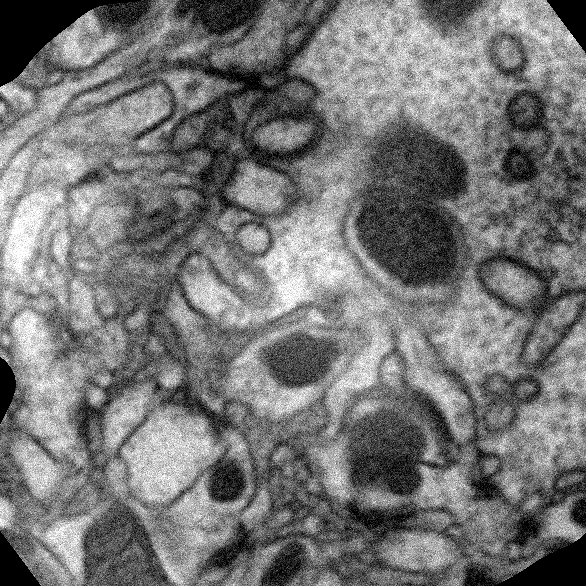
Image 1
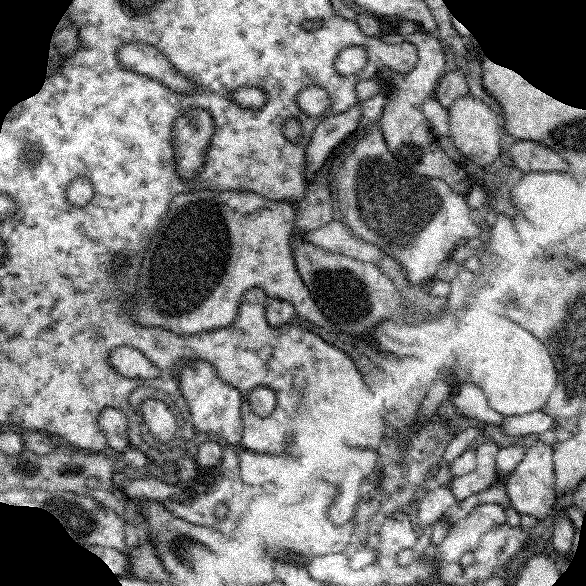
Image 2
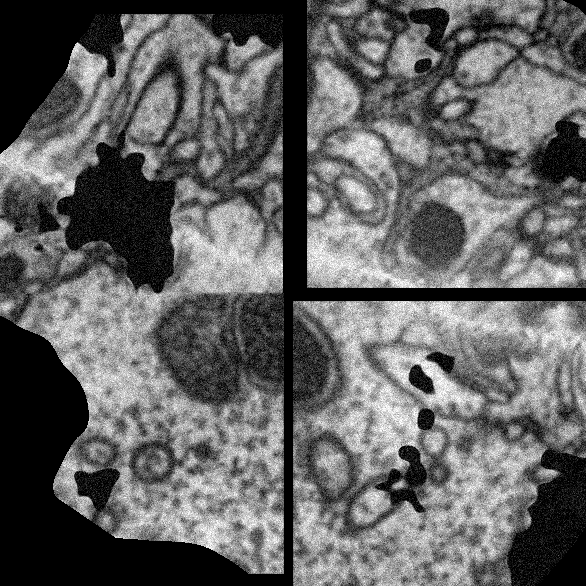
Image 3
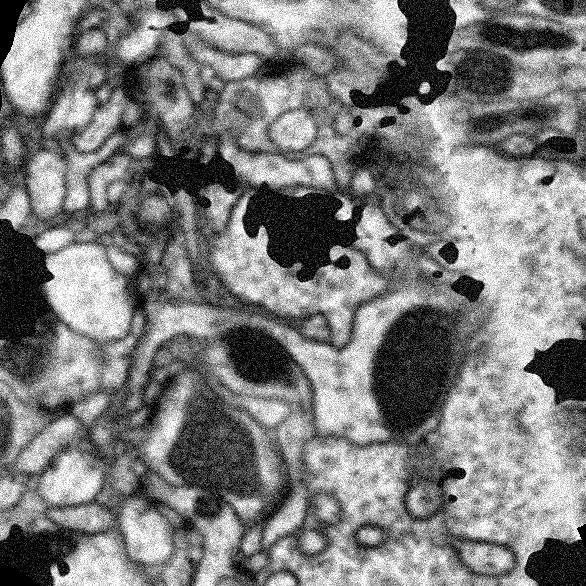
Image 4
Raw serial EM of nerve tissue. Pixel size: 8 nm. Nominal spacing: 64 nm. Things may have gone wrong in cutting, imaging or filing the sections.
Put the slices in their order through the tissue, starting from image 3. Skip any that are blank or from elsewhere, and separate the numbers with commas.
3, 1, 2, 4

